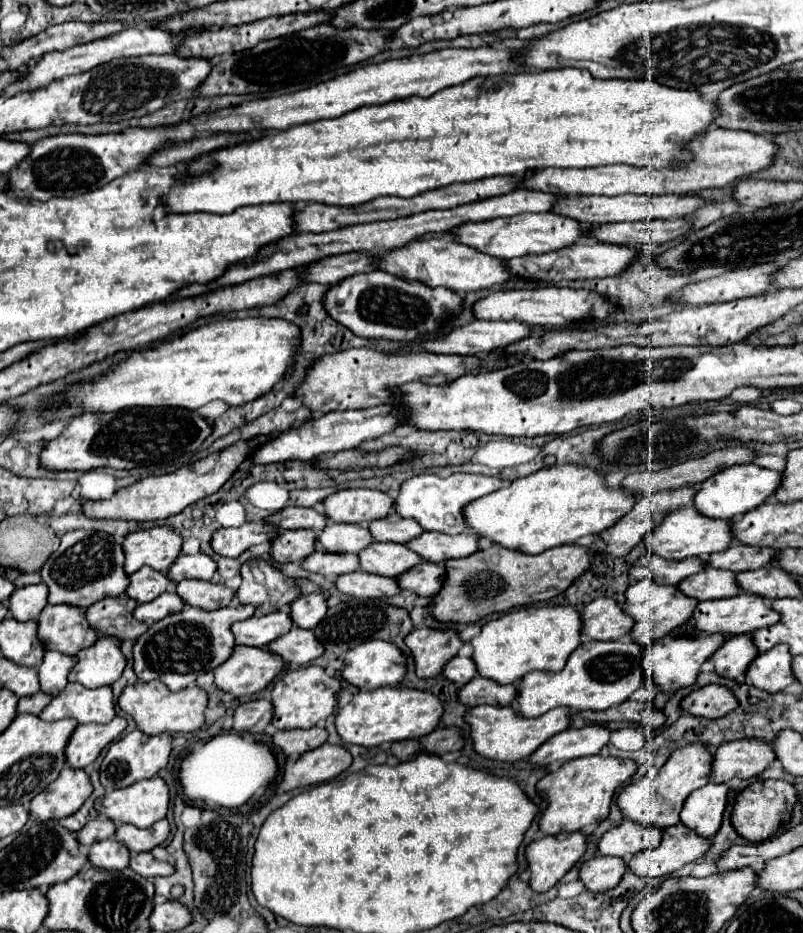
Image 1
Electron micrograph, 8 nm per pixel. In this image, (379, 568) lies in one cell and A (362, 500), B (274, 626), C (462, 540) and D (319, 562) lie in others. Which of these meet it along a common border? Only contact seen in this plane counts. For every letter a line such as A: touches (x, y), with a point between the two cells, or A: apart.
A: apart
B: apart
C: touches (412, 550)
D: touches (358, 561)

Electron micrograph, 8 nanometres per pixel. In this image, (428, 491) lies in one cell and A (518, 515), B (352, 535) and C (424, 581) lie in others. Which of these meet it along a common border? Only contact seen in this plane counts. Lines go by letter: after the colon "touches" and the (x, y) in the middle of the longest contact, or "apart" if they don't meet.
A: touches (474, 500)
B: apart
C: apart

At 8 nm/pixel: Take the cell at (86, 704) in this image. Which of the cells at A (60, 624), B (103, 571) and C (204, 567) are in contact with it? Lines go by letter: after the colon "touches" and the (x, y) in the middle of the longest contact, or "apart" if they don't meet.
A: apart
B: apart
C: apart

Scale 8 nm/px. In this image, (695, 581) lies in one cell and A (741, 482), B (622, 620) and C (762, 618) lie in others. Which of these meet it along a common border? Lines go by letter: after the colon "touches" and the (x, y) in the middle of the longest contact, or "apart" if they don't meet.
A: apart
B: apart
C: touches (720, 598)

